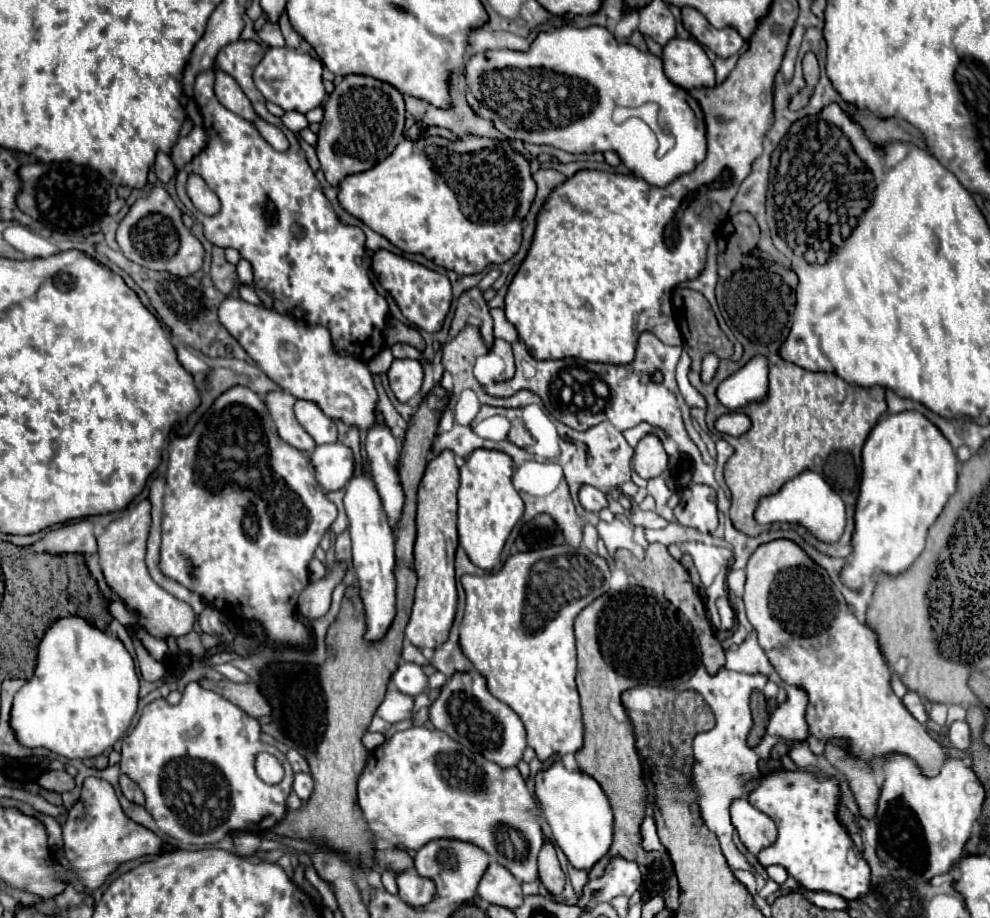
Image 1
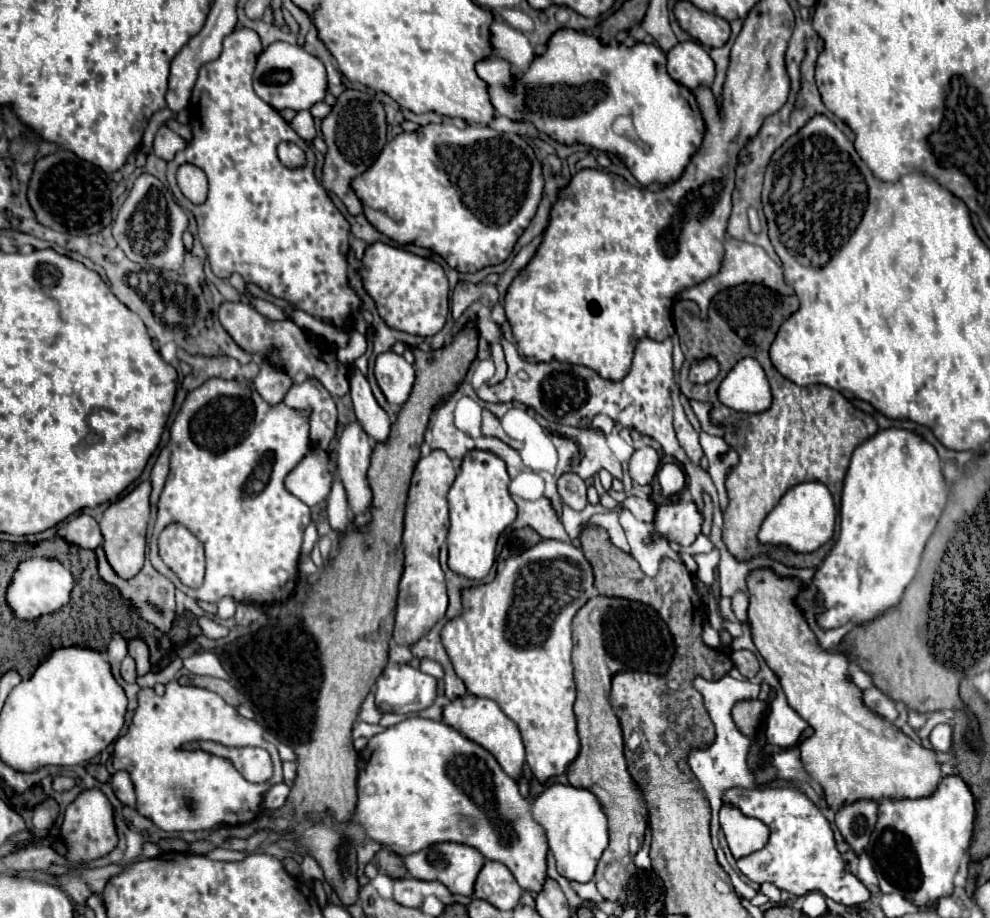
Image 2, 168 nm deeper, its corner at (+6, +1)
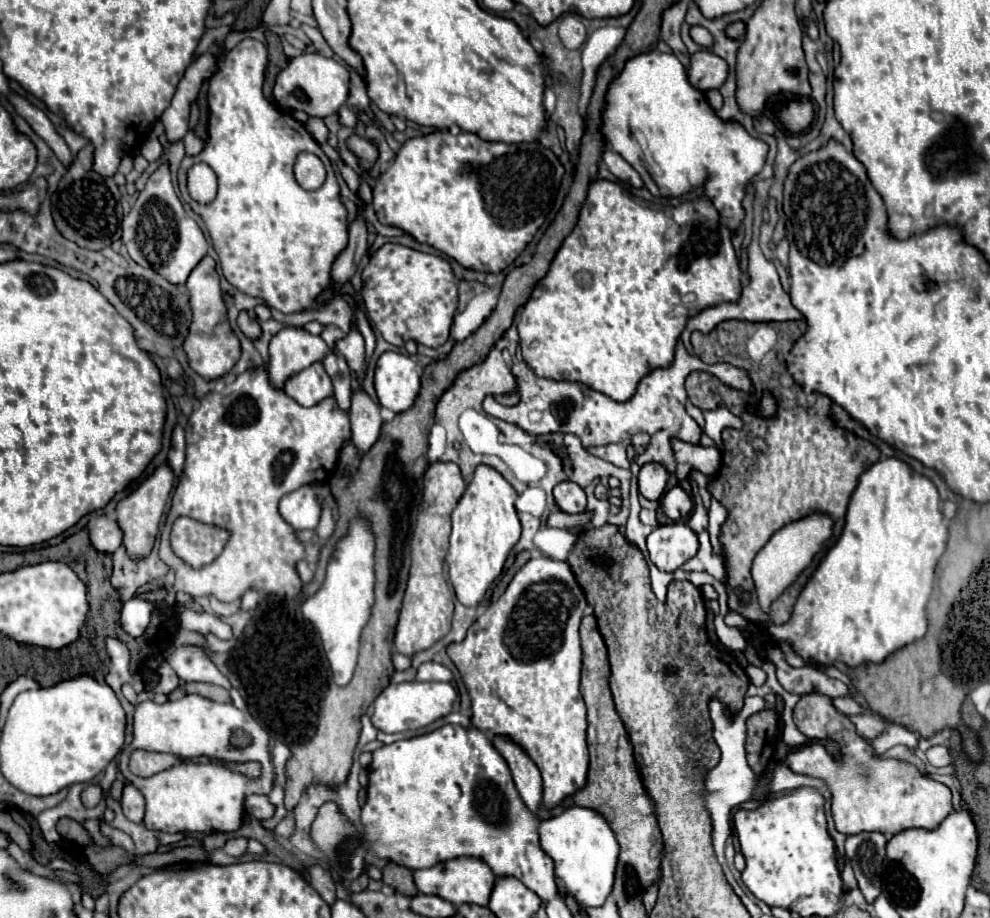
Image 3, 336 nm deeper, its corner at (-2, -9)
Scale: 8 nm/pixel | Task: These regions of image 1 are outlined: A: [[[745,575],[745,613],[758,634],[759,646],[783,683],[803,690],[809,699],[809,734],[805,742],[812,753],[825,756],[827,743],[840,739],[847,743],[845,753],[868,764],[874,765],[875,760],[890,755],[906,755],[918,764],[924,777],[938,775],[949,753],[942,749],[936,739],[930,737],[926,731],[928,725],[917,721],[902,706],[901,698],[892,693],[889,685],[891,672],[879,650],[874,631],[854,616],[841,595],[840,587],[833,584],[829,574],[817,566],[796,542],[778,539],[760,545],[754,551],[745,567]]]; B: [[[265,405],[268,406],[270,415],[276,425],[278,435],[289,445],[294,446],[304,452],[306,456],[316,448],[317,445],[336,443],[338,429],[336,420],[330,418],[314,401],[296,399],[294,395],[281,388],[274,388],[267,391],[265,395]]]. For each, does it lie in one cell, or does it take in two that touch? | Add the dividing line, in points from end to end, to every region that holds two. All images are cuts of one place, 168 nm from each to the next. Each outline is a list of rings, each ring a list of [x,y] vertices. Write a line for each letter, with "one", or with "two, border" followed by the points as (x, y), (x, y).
A: one
B: two, border (296, 399), (292, 408), (293, 415), (316, 445)

